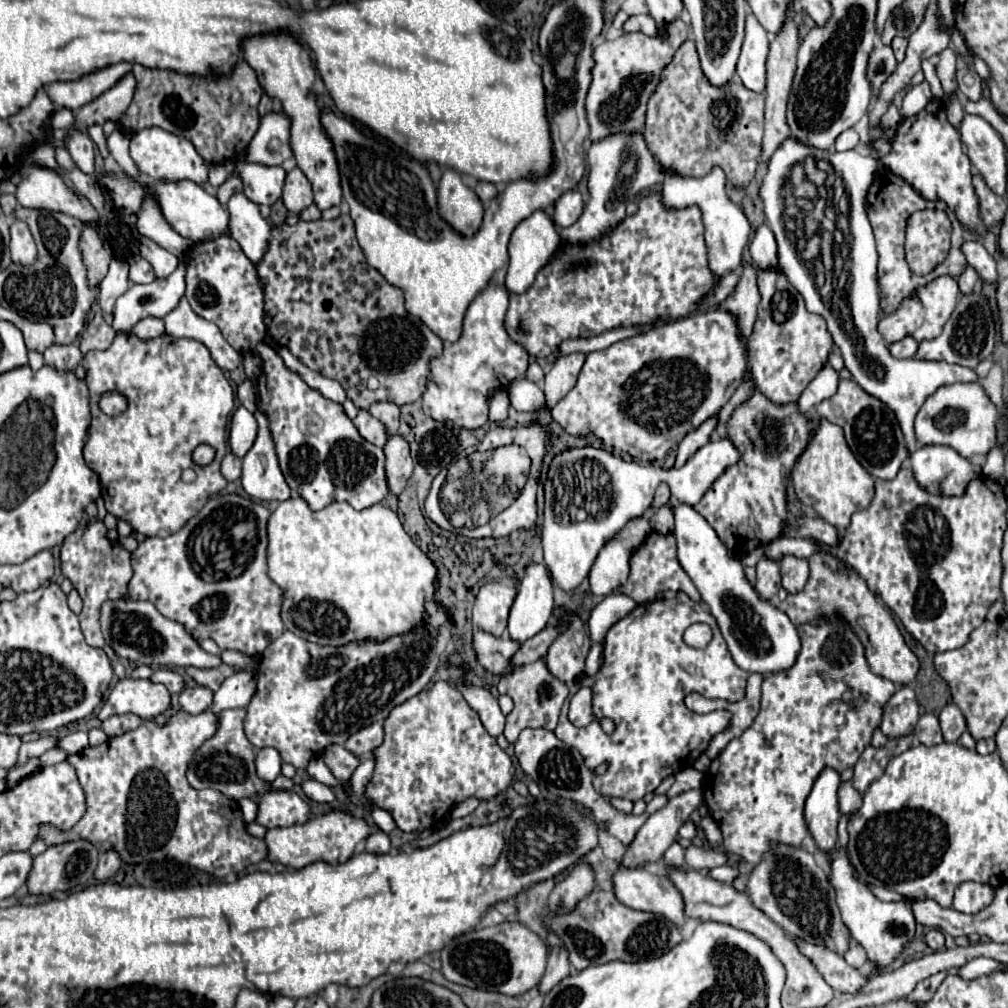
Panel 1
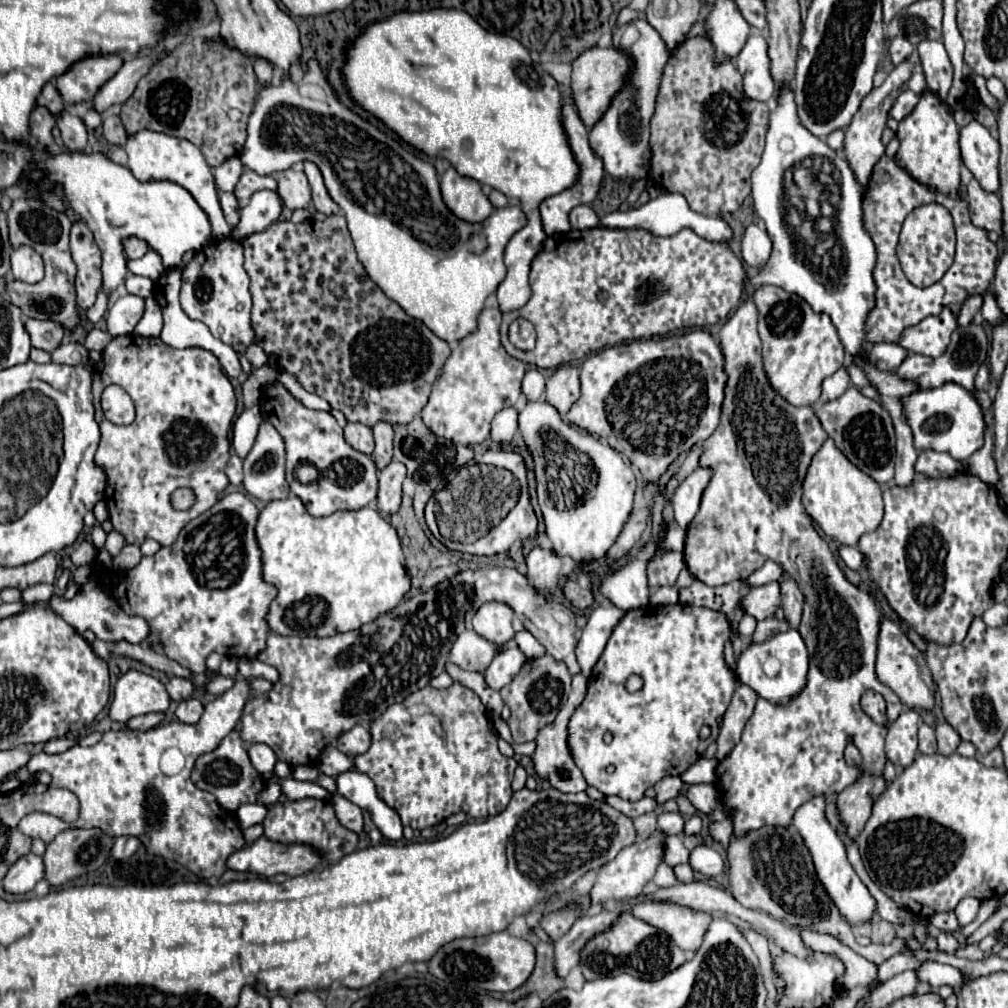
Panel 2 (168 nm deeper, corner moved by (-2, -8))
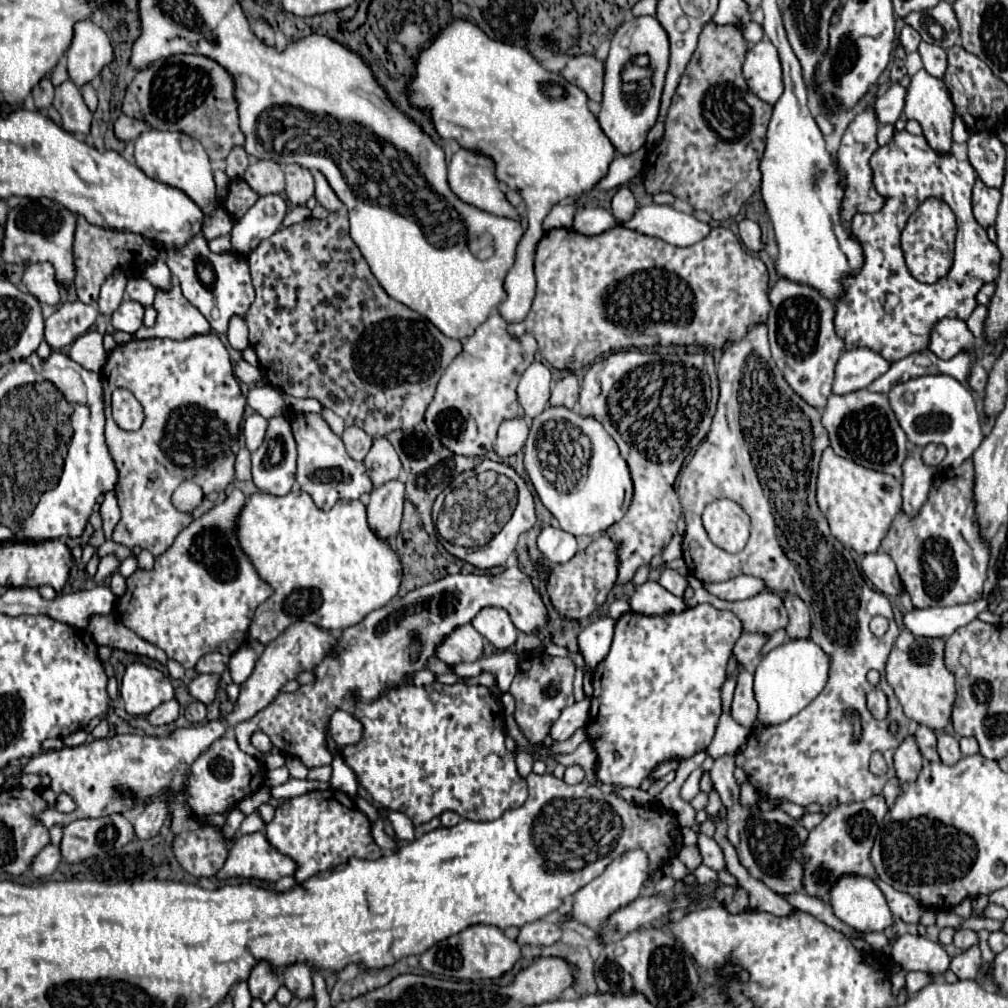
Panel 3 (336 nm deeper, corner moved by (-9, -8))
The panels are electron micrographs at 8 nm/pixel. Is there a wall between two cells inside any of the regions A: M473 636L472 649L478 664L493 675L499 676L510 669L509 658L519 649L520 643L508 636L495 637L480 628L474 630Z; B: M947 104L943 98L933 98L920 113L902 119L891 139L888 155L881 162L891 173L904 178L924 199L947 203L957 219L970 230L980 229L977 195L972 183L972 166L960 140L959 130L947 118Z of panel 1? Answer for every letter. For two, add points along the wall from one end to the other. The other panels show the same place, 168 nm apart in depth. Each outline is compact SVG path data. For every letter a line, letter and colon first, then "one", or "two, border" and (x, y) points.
A: one
B: one

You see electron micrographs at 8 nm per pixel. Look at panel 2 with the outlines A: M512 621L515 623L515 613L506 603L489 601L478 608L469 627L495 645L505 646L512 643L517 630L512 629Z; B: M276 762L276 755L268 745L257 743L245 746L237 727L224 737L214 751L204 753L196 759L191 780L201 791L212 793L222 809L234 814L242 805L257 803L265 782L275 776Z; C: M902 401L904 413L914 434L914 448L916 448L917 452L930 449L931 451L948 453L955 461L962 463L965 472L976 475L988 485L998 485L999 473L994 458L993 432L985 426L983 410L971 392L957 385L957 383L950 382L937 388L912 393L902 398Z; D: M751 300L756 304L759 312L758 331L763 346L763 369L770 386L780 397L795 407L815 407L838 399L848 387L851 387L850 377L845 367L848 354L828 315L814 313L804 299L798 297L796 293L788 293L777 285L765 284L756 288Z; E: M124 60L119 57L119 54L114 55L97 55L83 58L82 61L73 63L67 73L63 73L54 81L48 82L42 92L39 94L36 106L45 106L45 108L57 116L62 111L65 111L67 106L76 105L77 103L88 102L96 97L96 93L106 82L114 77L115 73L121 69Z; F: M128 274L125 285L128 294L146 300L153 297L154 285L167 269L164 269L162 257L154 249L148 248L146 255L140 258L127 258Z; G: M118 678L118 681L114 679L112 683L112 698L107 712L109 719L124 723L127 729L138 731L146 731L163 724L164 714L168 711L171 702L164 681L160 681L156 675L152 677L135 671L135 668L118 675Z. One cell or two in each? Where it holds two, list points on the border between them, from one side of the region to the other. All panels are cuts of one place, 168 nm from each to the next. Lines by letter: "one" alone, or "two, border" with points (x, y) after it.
A: one
B: two, border (248, 747), (246, 750), (249, 761), (255, 770), (266, 780)
C: two, border (986, 427), (983, 434), (983, 444), (962, 463)
D: two, border (844, 366), (838, 368), (820, 384), (819, 403)
E: two, border (54, 81), (55, 89), (66, 106)
F: two, border (128, 273), (132, 272), (148, 276), (154, 281)
G: two, border (164, 713), (147, 712), (145, 714), (137, 714), (124, 723)

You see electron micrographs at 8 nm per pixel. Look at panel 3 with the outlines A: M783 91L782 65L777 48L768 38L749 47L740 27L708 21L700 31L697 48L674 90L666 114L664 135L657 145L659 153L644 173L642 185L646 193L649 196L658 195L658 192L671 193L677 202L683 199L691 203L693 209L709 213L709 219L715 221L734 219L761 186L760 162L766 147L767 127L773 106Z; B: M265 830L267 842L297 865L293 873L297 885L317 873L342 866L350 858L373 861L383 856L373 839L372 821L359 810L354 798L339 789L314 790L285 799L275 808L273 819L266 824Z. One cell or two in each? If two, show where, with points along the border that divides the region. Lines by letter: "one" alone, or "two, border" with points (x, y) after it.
A: two, border (749, 47), (741, 65), (742, 76), (747, 87), (772, 106)
B: one

